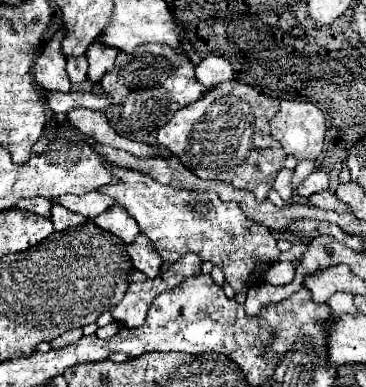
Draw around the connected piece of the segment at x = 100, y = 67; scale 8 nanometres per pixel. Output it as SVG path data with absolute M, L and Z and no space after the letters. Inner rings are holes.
M94 40L90 46L88 46L88 52L86 52L86 58L88 58L88 80L92 82L100 82L100 78L112 70L114 66L114 60L116 60L116 54L118 50L116 48L110 48L110 46L104 46L98 40Z

